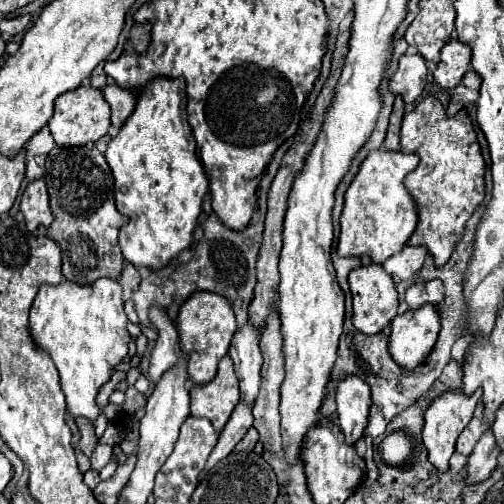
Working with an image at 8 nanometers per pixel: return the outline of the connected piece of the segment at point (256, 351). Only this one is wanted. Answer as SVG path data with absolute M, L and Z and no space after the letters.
M247 321L243 329L239 329L231 341L229 357L235 363L235 373L239 379L239 391L241 401L245 401L249 407L255 405L259 385L261 385L261 349L259 349L259 335L255 333L255 327Z

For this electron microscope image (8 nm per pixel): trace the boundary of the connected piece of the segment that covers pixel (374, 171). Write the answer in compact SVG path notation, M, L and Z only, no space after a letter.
M383 147L377 151L371 151L363 159L357 175L353 177L353 181L349 183L349 187L345 191L345 205L343 205L343 213L341 213L341 235L339 235L339 243L337 243L339 257L369 255L373 263L383 263L407 245L411 233L417 227L417 209L413 203L413 197L409 197L409 193L403 185L403 179L415 167L417 167L417 157L413 153L403 155L401 151L389 151Z

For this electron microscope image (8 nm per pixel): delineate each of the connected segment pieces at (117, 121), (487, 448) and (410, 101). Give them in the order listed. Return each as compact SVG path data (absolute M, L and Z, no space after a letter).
M117 85L103 87L103 95L105 95L107 103L111 105L111 125L115 129L121 129L121 125L127 121L127 117L135 109L135 95Z
M488 430L477 441L473 453L467 457L465 485L475 485L475 483L481 483L481 481L489 479L493 469L497 467L497 455L499 455L499 447L495 445L492 430Z
M403 55L399 59L397 71L389 79L389 91L393 95L401 95L407 109L411 109L421 95L427 79L427 65L423 57L415 55Z

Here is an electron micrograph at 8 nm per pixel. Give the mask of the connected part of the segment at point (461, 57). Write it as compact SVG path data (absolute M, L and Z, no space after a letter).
M449 39L441 49L441 61L433 73L435 81L445 89L453 89L469 71L469 61L471 47L467 47L459 39Z

